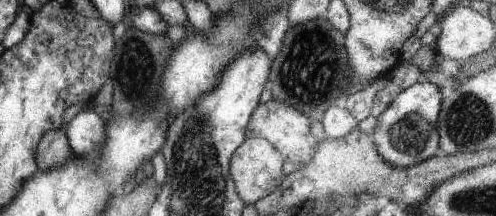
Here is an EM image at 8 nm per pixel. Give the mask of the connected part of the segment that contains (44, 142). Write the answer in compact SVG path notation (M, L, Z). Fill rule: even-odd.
M62 128L44 132L36 145L34 160L38 171L50 170L54 166L64 166L68 156L72 158L73 152L68 144L68 138Z

